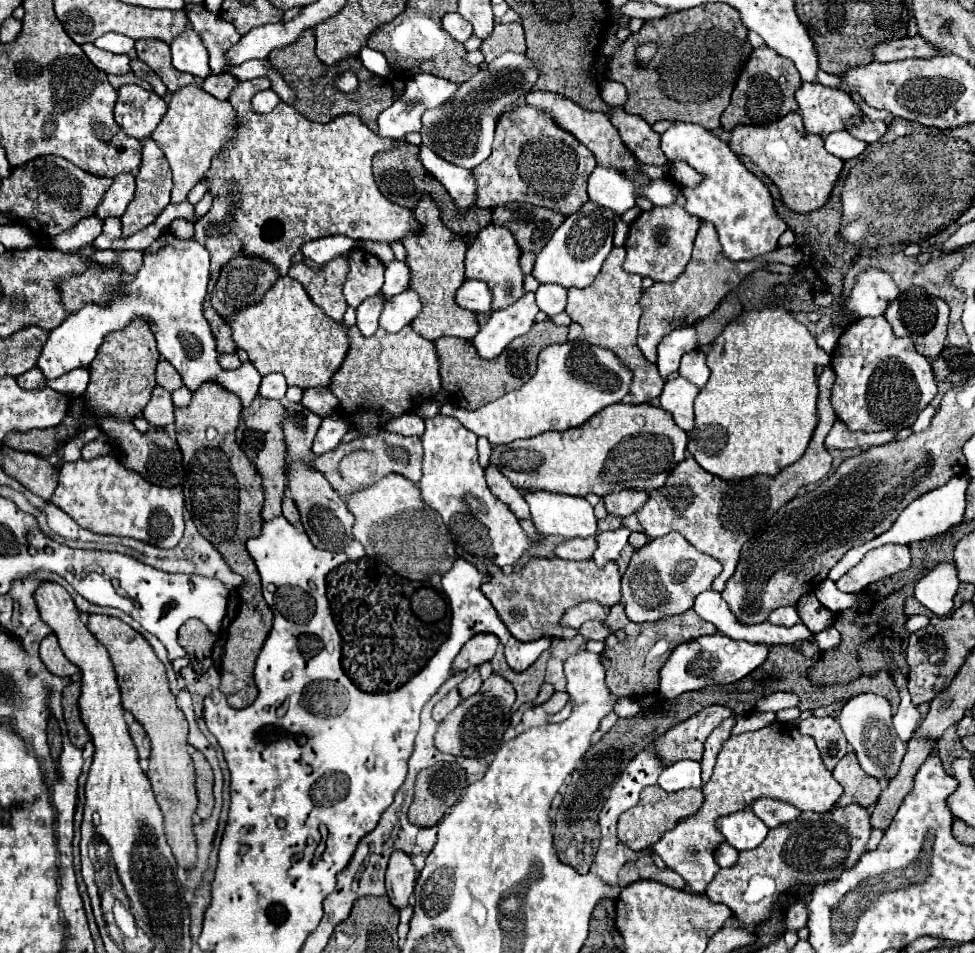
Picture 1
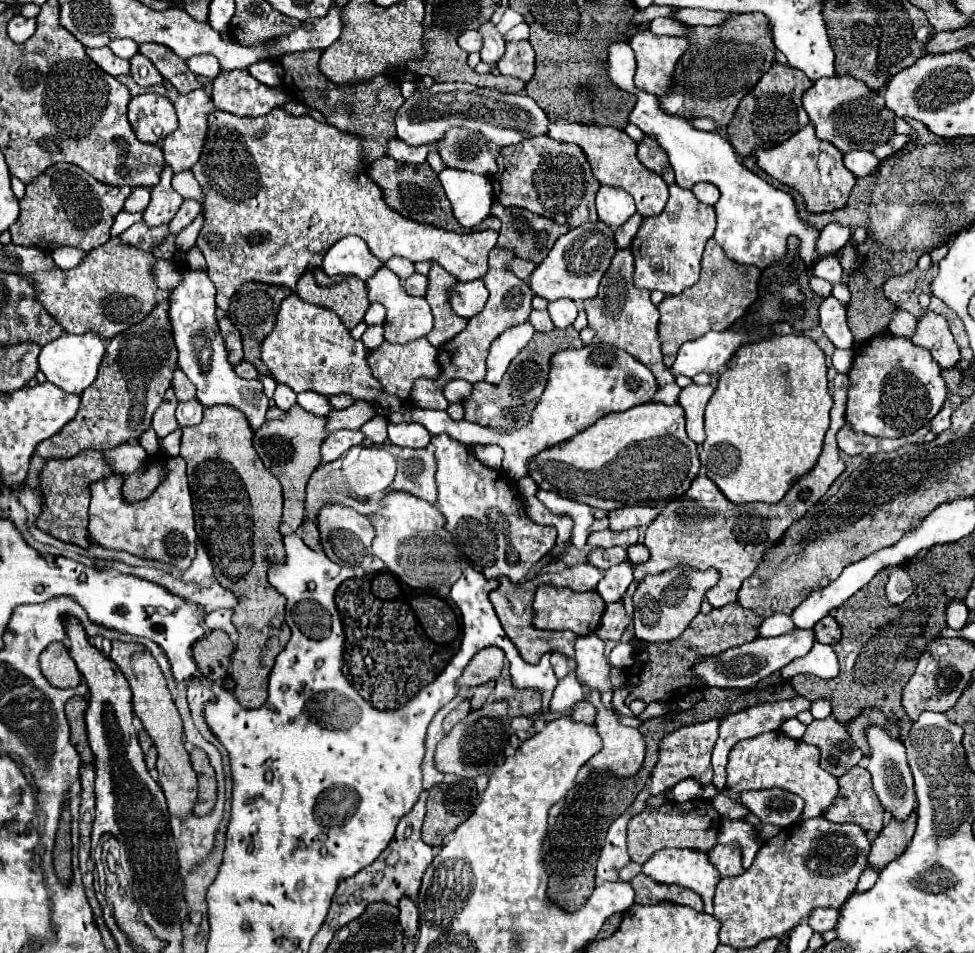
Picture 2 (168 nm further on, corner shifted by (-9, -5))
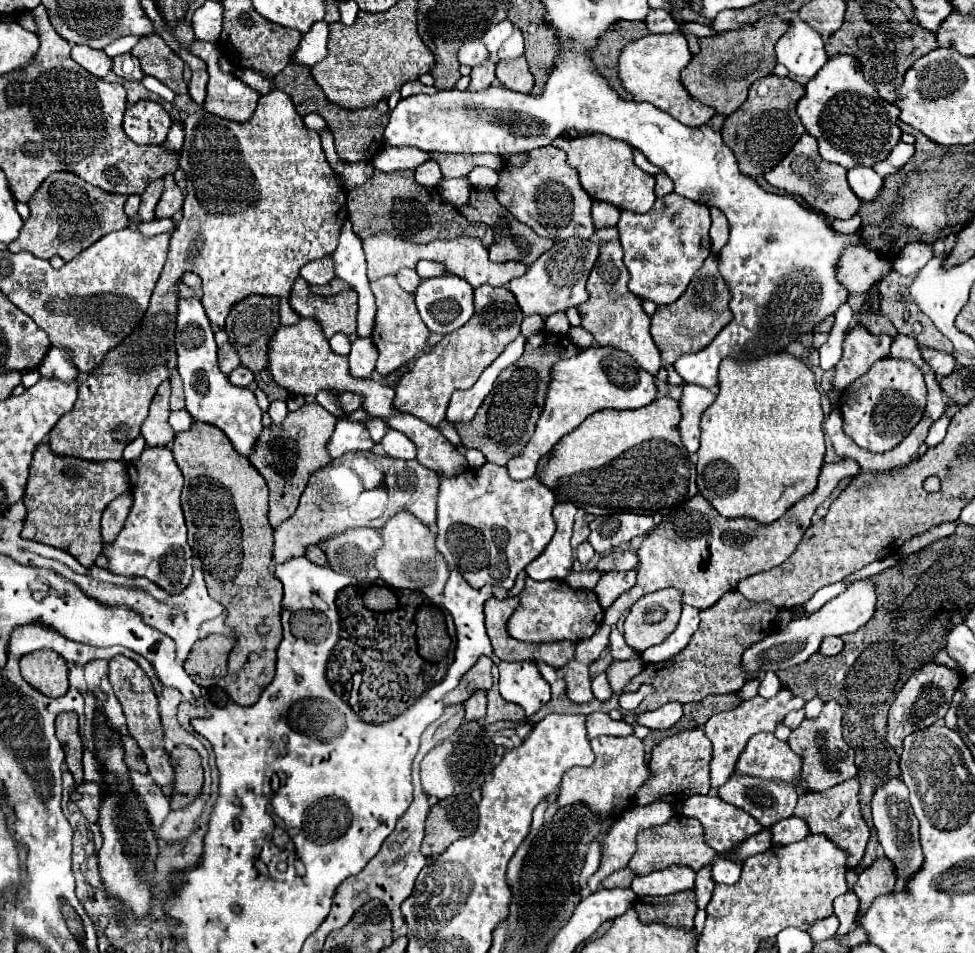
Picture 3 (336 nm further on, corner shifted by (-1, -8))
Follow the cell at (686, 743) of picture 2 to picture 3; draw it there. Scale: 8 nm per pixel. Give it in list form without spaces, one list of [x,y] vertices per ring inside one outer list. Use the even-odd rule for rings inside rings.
[[[701,728],[679,732],[671,738],[665,738],[653,748],[651,754],[651,776],[637,790],[637,804],[651,804],[655,800],[665,800],[669,804],[681,804],[693,794],[709,792],[709,760],[711,760],[711,742]]]

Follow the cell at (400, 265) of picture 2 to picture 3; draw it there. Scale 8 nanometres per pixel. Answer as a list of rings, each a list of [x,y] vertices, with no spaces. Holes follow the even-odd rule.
[[[401,268],[401,270],[395,274],[395,278],[397,278],[399,286],[401,286],[403,290],[407,290],[407,292],[415,292],[417,284],[421,282],[421,278],[417,276],[417,272],[411,270],[411,268]]]

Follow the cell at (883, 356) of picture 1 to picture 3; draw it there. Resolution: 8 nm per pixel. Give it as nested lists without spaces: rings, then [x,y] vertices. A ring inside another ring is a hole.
[[[887,356],[857,378],[839,398],[845,434],[861,448],[885,452],[895,448],[919,424],[927,404],[923,372],[911,360]]]

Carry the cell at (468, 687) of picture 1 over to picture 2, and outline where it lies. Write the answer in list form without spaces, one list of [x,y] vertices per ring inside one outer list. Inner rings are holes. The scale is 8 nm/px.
[[[485,683],[485,685],[479,685],[479,687],[475,689],[475,695],[473,695],[473,699],[471,699],[471,709],[473,709],[473,711],[479,709],[479,707],[489,699],[491,689],[493,689],[493,683]]]

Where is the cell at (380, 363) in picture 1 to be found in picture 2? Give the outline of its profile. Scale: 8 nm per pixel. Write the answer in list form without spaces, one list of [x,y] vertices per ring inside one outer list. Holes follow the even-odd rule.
[[[423,337],[417,341],[411,341],[407,345],[391,345],[391,343],[383,343],[377,351],[369,353],[367,357],[373,375],[381,381],[383,389],[391,395],[397,395],[403,401],[409,401],[411,395],[411,387],[415,383],[415,379],[419,377],[427,377],[427,379],[435,379],[439,375],[439,365],[437,365],[437,349]]]

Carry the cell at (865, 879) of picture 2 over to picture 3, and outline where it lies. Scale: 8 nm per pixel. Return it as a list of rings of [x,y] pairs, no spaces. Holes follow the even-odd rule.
[[[847,892],[835,900],[835,914],[841,920],[837,936],[843,936],[849,932],[849,928],[855,924],[857,912],[859,912],[859,900],[857,900],[855,892]]]

